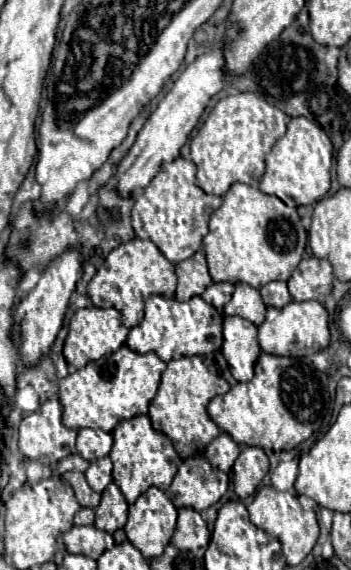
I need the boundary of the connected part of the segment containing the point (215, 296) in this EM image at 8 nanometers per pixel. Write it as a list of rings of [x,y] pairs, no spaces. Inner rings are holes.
[[[223,281],[223,283],[213,283],[205,289],[205,293],[201,295],[207,303],[211,303],[213,307],[217,307],[219,311],[223,309],[223,305],[231,299],[231,293],[233,293],[233,285]]]

